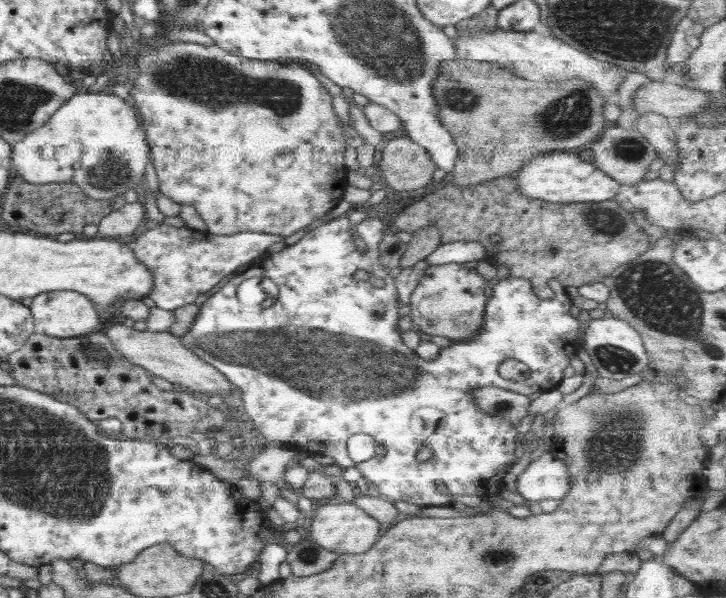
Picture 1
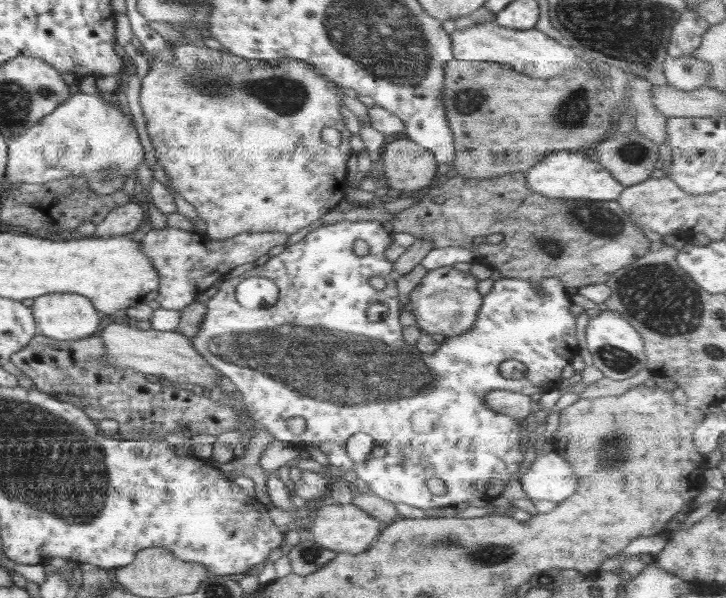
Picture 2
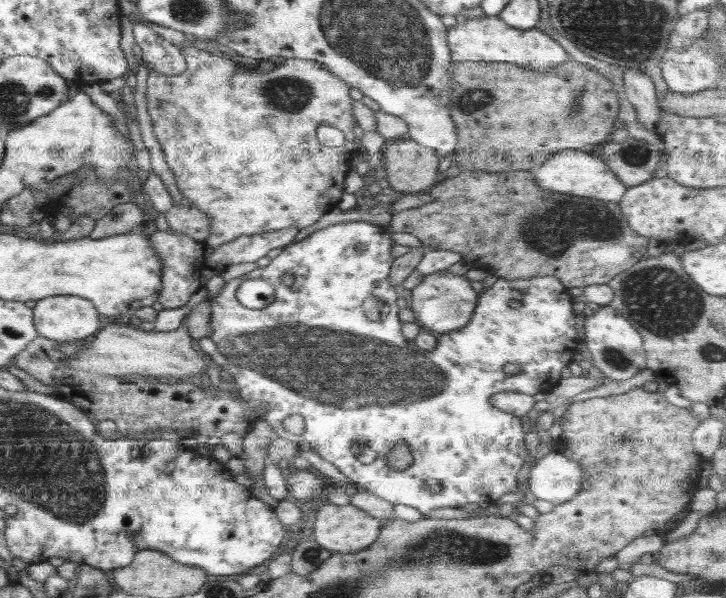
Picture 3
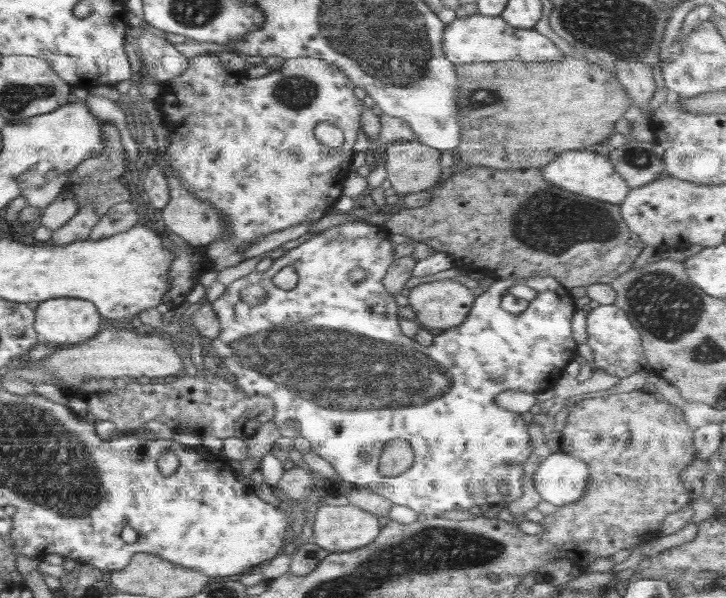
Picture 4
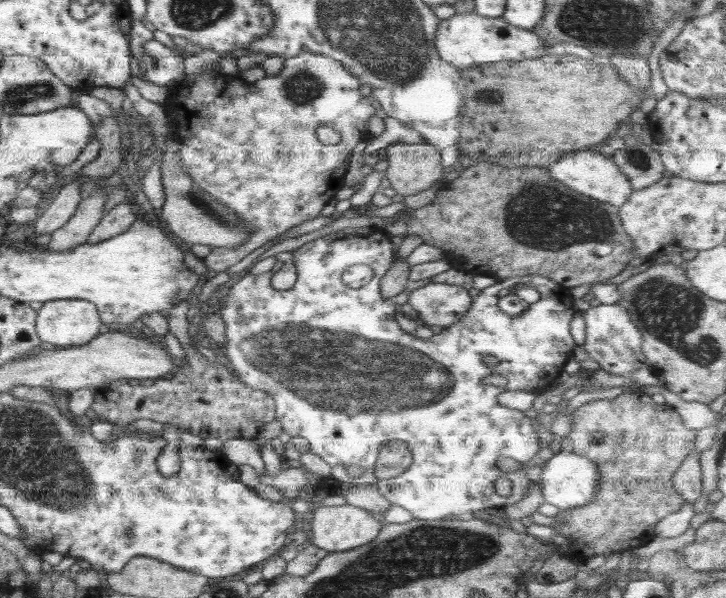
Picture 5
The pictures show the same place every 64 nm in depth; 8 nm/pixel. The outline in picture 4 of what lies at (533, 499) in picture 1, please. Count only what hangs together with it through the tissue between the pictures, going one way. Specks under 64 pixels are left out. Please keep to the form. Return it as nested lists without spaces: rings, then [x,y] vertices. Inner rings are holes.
[[[564,450],[542,458],[533,476],[534,488],[556,508],[574,504],[586,496],[590,467]]]

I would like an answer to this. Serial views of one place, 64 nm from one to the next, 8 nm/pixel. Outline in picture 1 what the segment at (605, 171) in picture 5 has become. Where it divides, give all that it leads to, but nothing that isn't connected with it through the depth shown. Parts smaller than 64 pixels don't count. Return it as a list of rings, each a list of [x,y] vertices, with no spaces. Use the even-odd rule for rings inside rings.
[[[577,151],[553,152],[535,156],[519,171],[514,172],[512,177],[517,180],[517,189],[524,196],[564,204],[614,199],[622,185],[604,171],[596,168],[593,163],[580,159]]]

